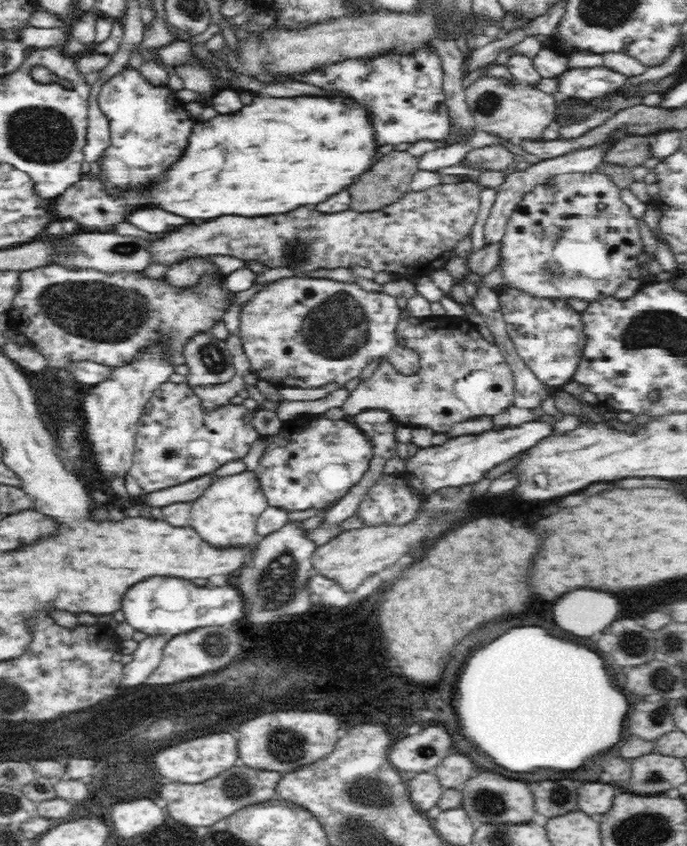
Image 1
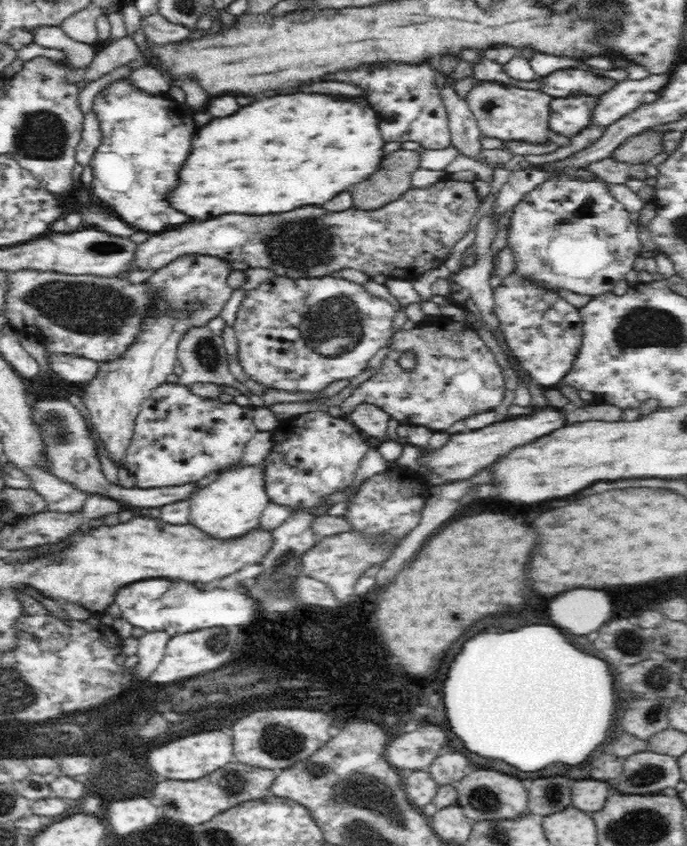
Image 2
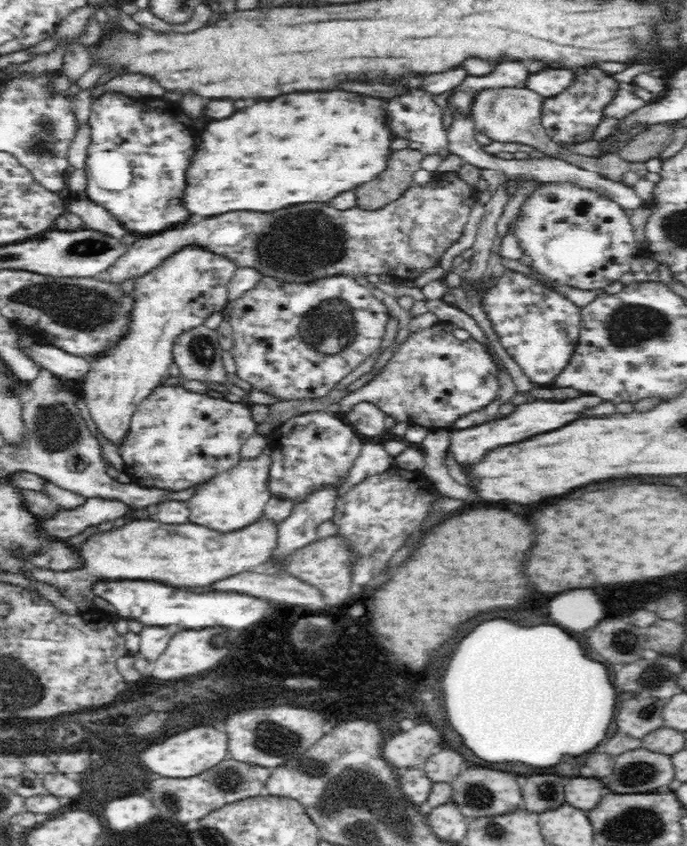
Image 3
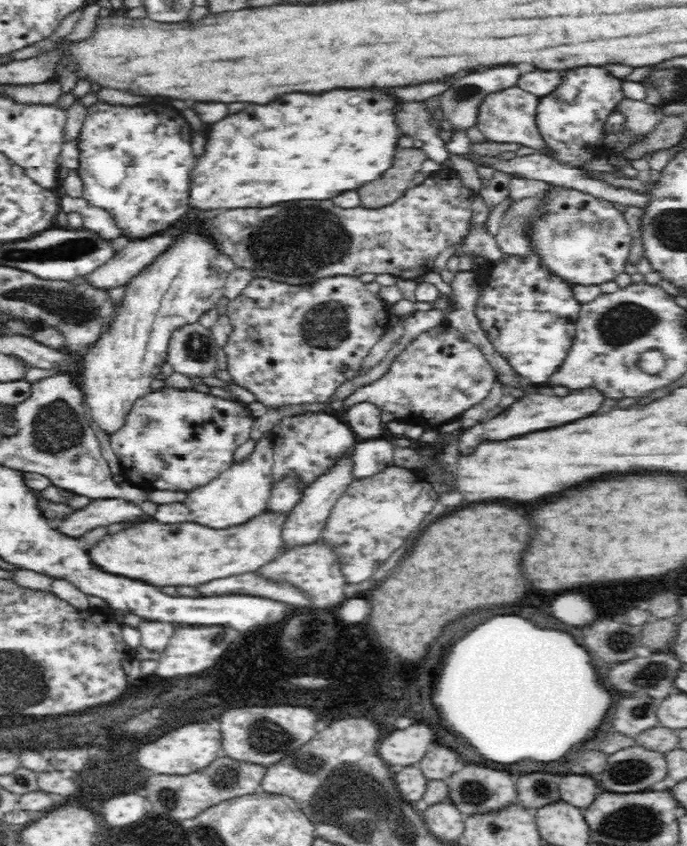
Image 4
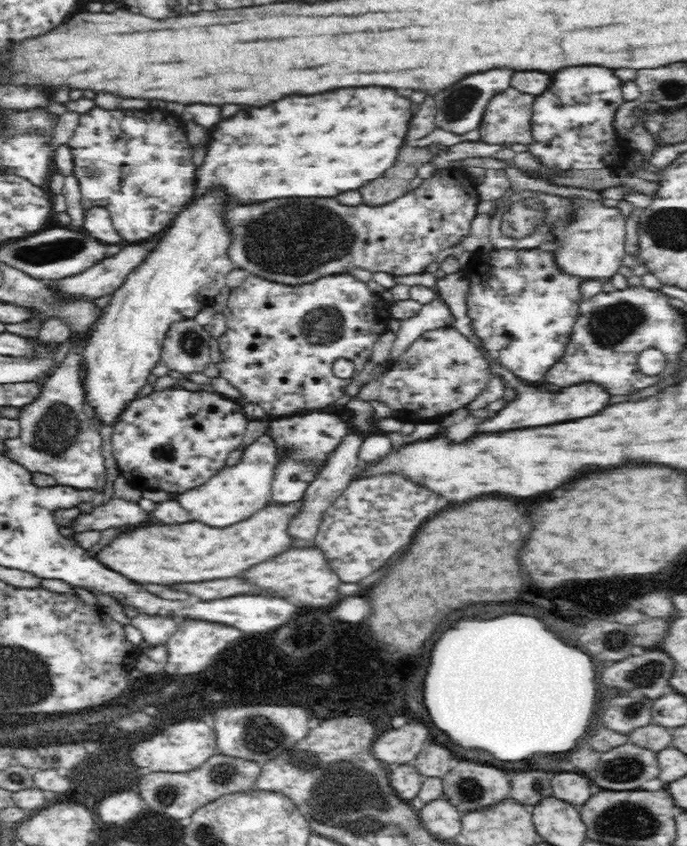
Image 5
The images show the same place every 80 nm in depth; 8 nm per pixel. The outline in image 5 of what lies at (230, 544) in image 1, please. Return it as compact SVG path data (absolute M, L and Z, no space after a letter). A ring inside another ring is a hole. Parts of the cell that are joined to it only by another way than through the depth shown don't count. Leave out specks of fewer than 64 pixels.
M263 434L244 450L239 462L216 473L210 481L178 496L178 502L190 512L190 520L224 528L242 522L268 506L272 500L272 480L276 468L276 445L272 437Z

